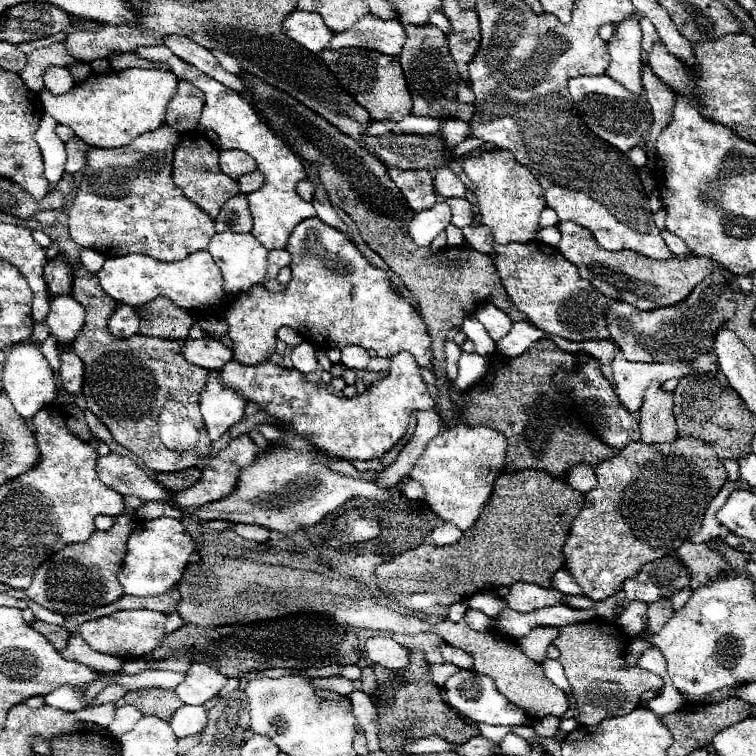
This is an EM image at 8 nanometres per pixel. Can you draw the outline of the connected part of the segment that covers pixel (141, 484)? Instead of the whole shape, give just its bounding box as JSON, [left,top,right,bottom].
[97,454,173,504]

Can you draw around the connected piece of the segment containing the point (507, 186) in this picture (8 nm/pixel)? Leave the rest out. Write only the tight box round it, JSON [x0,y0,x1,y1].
[461,150,545,244]

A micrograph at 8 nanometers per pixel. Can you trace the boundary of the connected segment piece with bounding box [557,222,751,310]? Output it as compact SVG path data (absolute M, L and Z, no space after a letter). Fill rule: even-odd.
M563 222L559 224L561 242L557 248L561 254L573 262L579 268L579 274L589 280L603 296L627 302L639 310L655 310L663 306L675 306L681 300L685 300L691 290L713 270L723 270L727 278L735 278L739 288L743 292L751 292L751 276L733 276L727 272L727 268L715 264L713 260L701 258L701 256L677 256L675 260L651 260L639 252L623 250L623 252L607 252L605 248L599 248L597 240L587 232L587 228L575 224L575 222Z

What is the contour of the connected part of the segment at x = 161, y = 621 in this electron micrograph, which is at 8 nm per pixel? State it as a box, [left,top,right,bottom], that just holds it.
[79,610,167,660]

